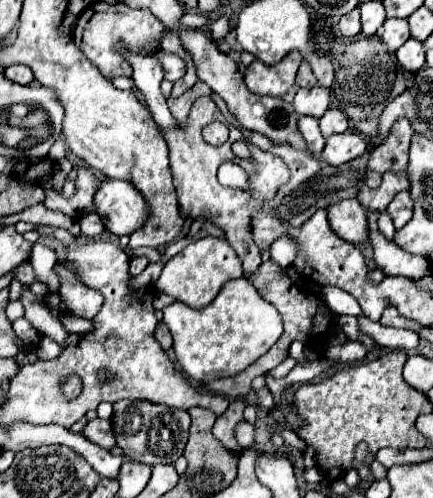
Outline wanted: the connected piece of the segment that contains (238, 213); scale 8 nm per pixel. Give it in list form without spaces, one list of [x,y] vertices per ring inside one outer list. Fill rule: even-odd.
[[[199,97],[189,113],[189,123],[185,129],[177,127],[173,131],[163,133],[167,145],[169,145],[169,159],[171,159],[171,171],[173,171],[173,183],[177,189],[177,197],[179,197],[179,205],[183,211],[189,213],[191,219],[199,219],[205,217],[205,221],[221,227],[221,231],[225,233],[225,239],[229,241],[229,245],[235,249],[235,253],[241,257],[243,261],[243,271],[245,277],[253,275],[259,265],[261,265],[261,255],[259,255],[259,247],[251,237],[251,215],[255,211],[261,211],[265,207],[265,203],[269,203],[271,199],[275,199],[277,191],[289,183],[289,167],[275,155],[257,149],[255,145],[249,145],[251,151],[251,161],[243,161],[237,159],[231,153],[231,143],[237,139],[243,139],[241,131],[233,125],[227,123],[227,119],[223,117],[223,113],[219,111],[219,107],[213,103],[213,99],[209,97]],[[213,121],[221,121],[229,127],[229,139],[215,147],[203,141],[201,137],[201,129]],[[225,161],[233,161],[237,165],[241,165],[247,173],[249,185],[247,189],[233,189],[233,187],[223,187],[217,181],[217,169],[221,163]]]

